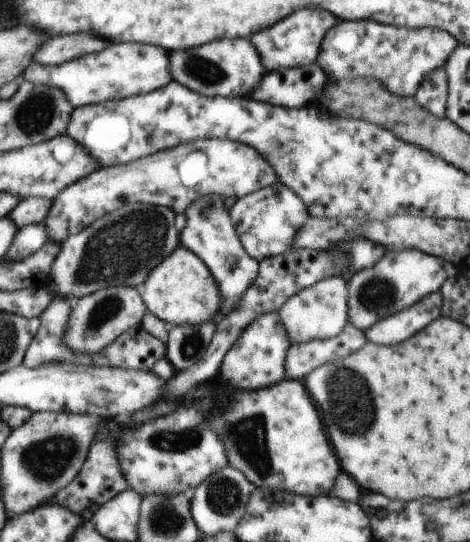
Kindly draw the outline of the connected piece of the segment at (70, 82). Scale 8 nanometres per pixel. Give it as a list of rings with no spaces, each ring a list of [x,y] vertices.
[[[122,43],[122,45],[112,45],[94,55],[84,55],[80,59],[74,59],[72,63],[46,67],[32,63],[30,67],[26,67],[20,79],[58,88],[63,91],[74,108],[79,108],[157,90],[170,81],[168,71],[170,71],[168,57],[162,49],[152,45],[140,45],[140,43]]]

